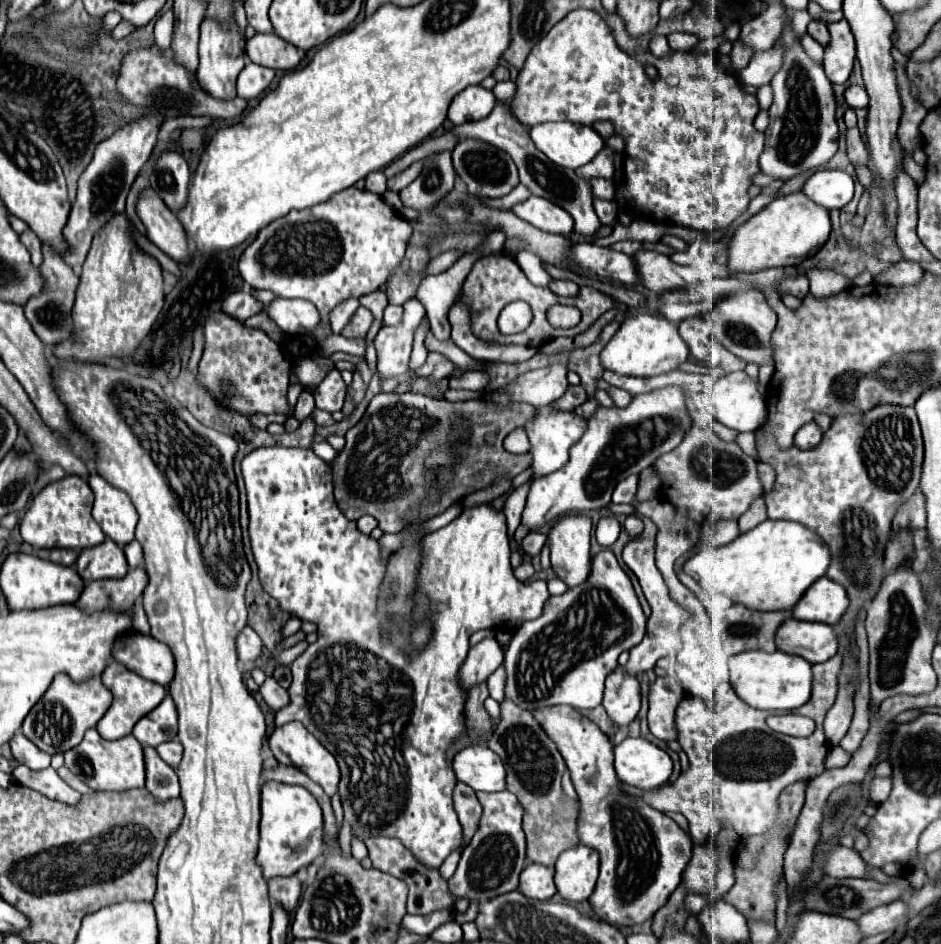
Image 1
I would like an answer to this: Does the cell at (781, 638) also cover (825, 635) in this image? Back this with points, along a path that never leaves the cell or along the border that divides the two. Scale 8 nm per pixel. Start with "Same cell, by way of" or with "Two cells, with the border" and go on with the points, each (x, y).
Same cell, by way of (803, 629)

